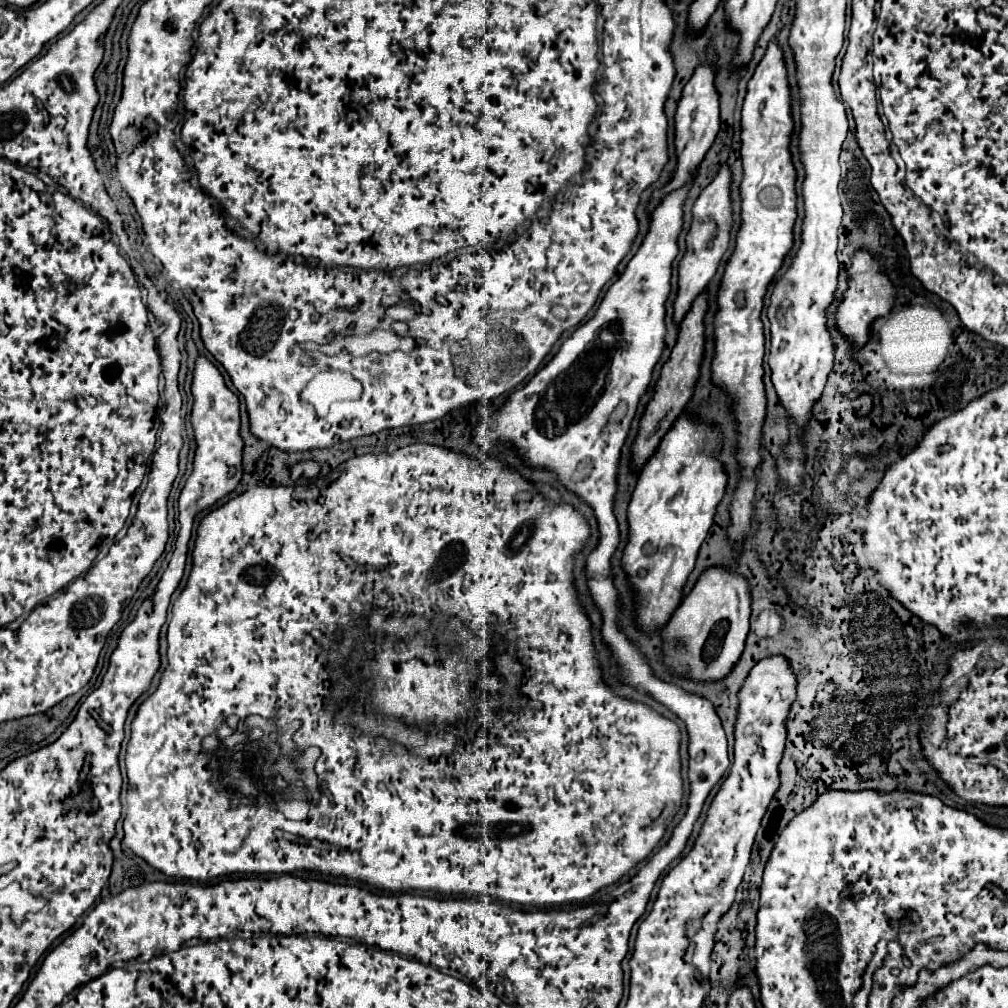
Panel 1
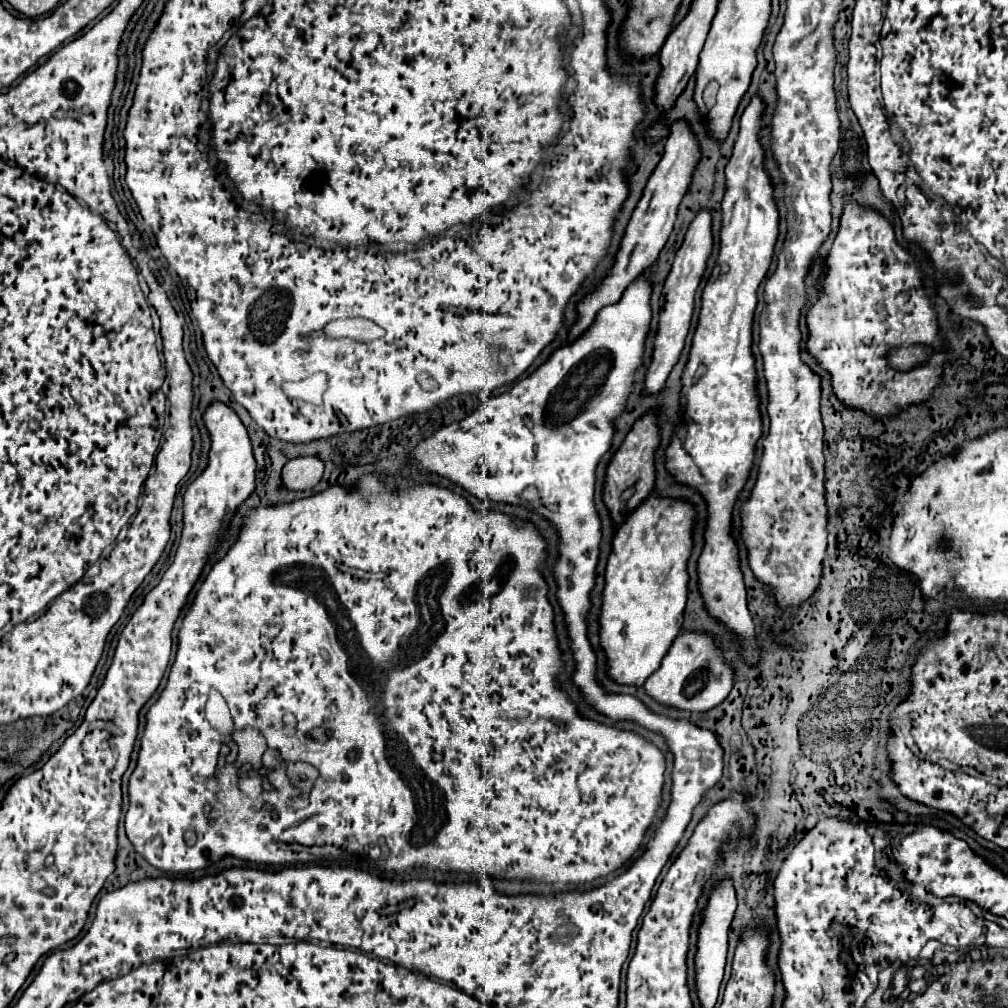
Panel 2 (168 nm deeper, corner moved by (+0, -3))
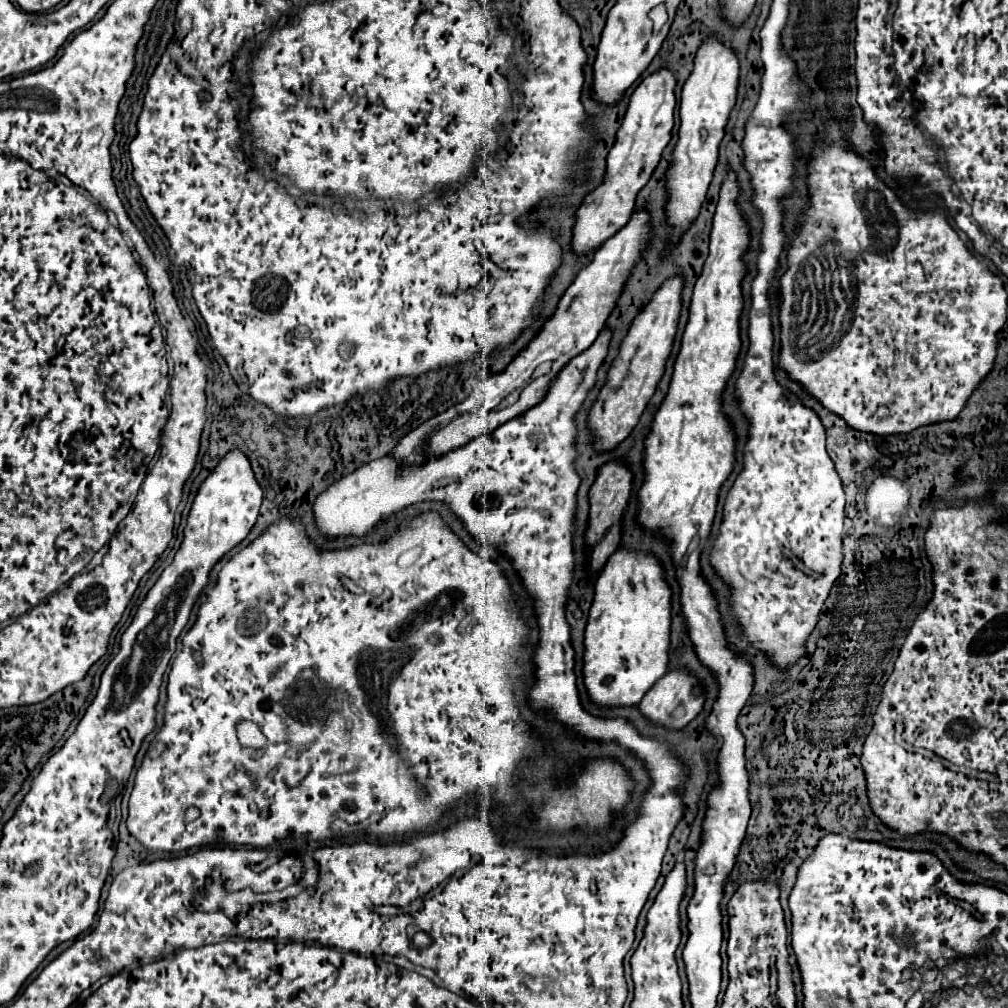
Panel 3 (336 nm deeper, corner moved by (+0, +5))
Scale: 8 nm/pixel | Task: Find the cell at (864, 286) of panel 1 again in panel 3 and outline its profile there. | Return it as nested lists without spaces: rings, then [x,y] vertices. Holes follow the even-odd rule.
[[[819,143],[813,149],[813,159],[809,165],[809,193],[811,207],[807,209],[801,233],[791,243],[789,249],[789,269],[781,277],[781,359],[779,365],[789,371],[791,379],[799,381],[813,397],[817,397],[823,407],[831,413],[837,413],[847,421],[849,427],[859,431],[869,431],[877,435],[893,435],[893,433],[909,433],[921,425],[939,423],[945,419],[955,419],[969,399],[971,391],[979,385],[979,381],[991,371],[995,361],[997,347],[997,331],[1005,325],[1007,319],[1007,291],[1003,289],[1003,281],[995,277],[983,263],[973,257],[965,243],[957,237],[957,233],[947,223],[941,211],[933,213],[915,213],[905,209],[893,191],[877,179],[873,167],[863,161],[855,151],[845,149],[841,145],[823,145]],[[841,265],[847,265],[847,277],[841,275]]]

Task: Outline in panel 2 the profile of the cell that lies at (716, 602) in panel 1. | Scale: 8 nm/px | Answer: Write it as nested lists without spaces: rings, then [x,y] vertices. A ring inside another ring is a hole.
[[[681,633],[669,653],[663,657],[661,669],[649,677],[645,683],[645,691],[661,705],[669,705],[689,713],[705,713],[717,707],[729,695],[733,687],[733,671],[725,665],[721,651],[715,647],[713,637],[705,633]]]

